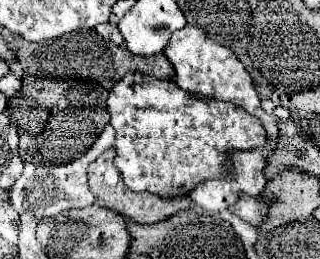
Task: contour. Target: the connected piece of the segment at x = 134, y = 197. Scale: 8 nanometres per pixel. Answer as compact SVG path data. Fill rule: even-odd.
M110 148L88 166L88 186L94 192L96 202L102 204L104 208L112 208L114 212L122 214L126 220L132 220L132 222L138 222L138 224L154 224L154 222L162 222L168 216L172 216L172 214L190 206L190 196L180 196L180 198L174 200L174 198L160 198L160 196L154 196L150 192L140 194L140 192L128 190L122 182L122 176L120 176L118 168L112 162L114 156L116 156L116 150Z

